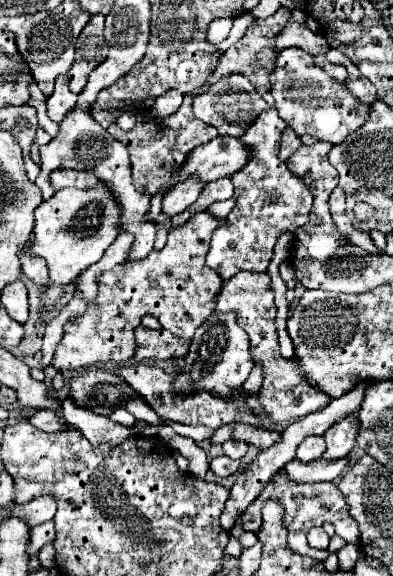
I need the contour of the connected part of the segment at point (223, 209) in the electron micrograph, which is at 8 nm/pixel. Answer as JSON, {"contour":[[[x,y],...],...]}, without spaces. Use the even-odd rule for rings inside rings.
{"contour":[[[230,198],[228,201],[220,201],[220,203],[212,203],[212,205],[206,209],[206,213],[216,215],[218,219],[224,219],[224,217],[228,217],[228,213],[232,211],[232,207],[235,207],[235,204],[234,198]]]}

